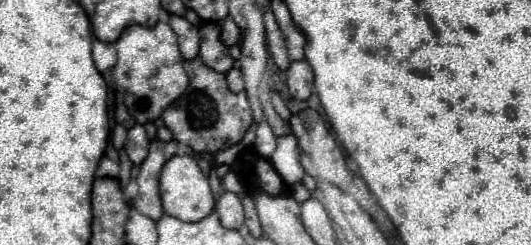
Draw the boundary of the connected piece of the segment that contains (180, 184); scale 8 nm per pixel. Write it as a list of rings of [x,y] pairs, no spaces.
[[[172,156],[164,164],[160,172],[160,196],[162,196],[164,212],[184,222],[198,222],[206,218],[214,208],[214,198],[208,178],[202,174],[200,166],[192,156]]]

